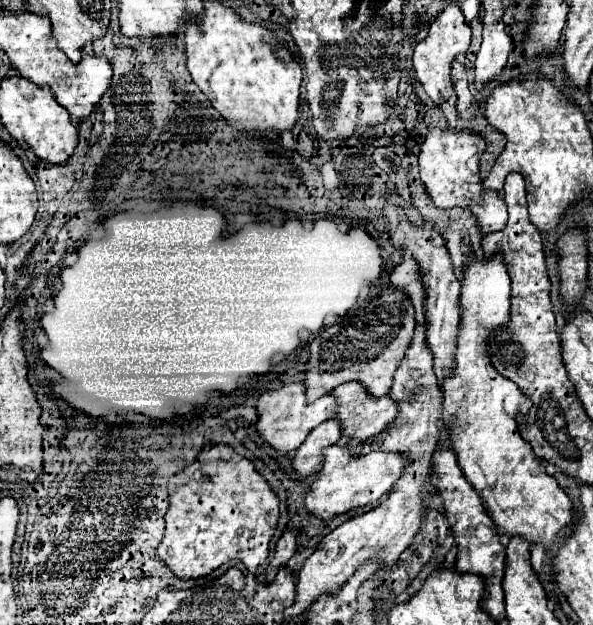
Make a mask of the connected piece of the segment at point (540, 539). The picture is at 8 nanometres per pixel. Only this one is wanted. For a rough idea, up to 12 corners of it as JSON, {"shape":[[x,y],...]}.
{"shape":[[468,257],[442,421],[508,537],[548,547],[572,503],[516,419],[532,401],[486,357],[502,257]]}

